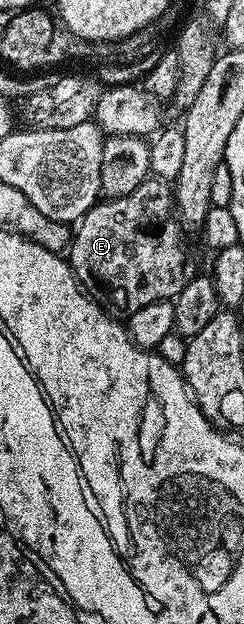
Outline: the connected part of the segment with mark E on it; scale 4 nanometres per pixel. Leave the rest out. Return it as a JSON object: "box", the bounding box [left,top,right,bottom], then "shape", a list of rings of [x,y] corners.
{"box":[66,177,188,313],"shape":[[[149,177],[126,197],[97,201],[75,224],[66,258],[93,299],[113,312],[131,313],[159,299],[175,300],[188,282],[183,234],[174,214],[173,188],[165,180]]]}

